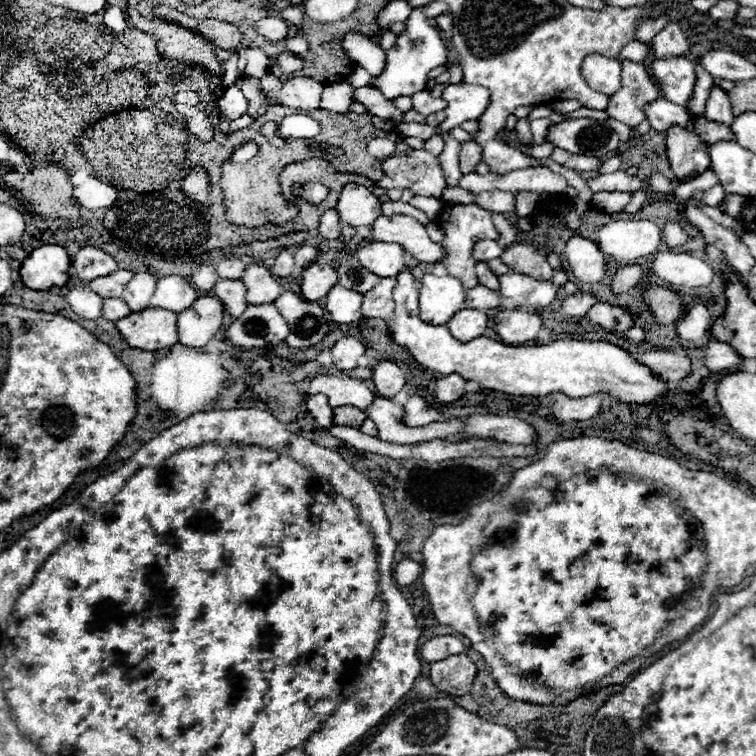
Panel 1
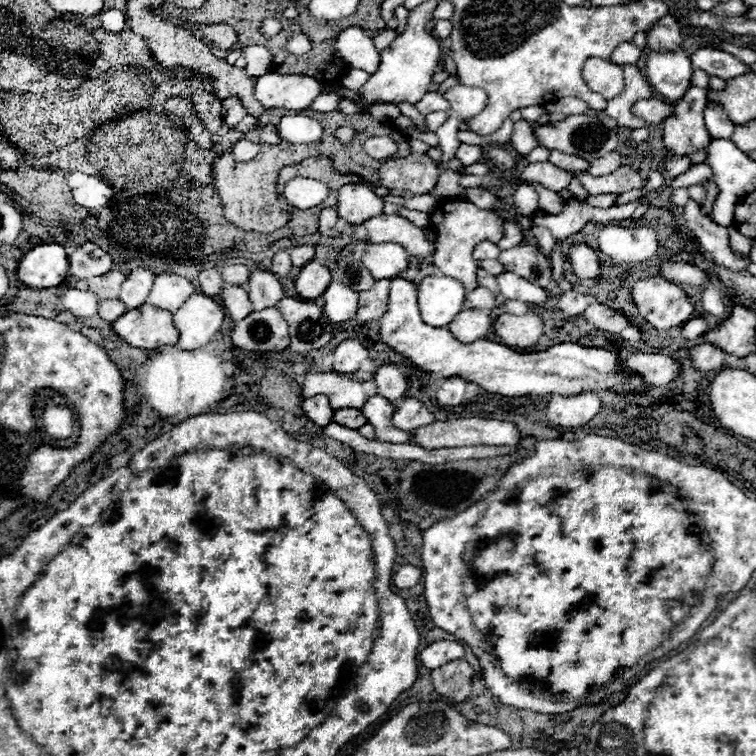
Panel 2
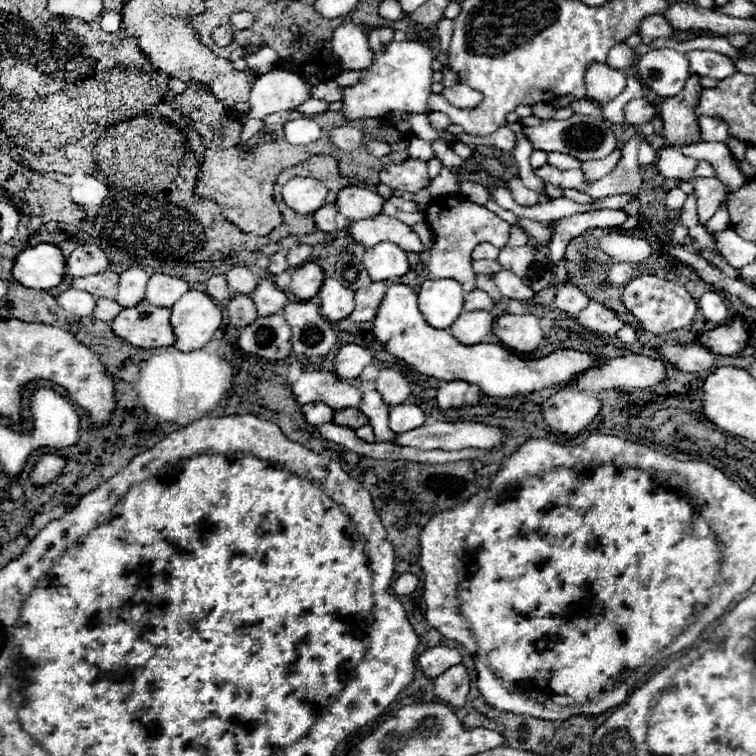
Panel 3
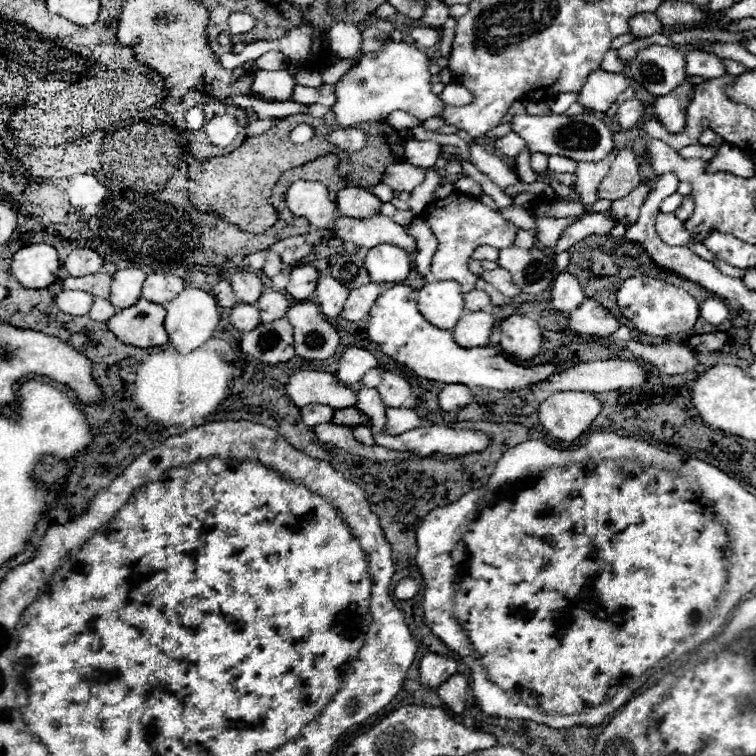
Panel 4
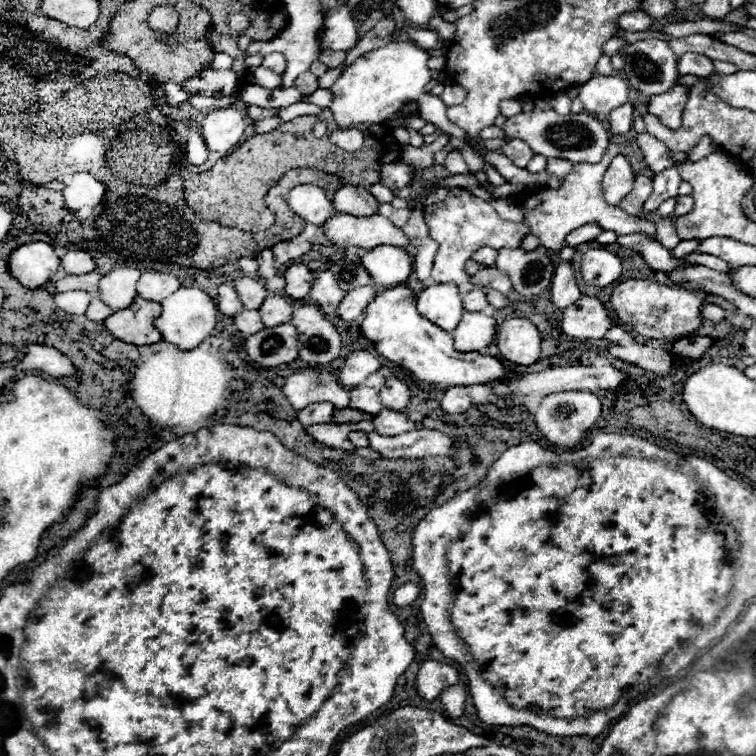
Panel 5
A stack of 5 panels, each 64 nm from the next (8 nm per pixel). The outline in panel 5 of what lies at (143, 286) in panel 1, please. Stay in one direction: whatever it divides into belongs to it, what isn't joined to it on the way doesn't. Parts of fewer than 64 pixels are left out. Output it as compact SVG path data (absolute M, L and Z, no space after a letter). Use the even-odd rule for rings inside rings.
M116 268L100 280L100 298L112 308L126 308L134 296L138 296L138 280L142 272L136 268Z

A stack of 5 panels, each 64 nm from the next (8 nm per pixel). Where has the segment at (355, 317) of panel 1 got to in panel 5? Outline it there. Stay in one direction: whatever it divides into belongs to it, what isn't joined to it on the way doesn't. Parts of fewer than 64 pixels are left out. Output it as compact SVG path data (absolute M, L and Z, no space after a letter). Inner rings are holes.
M328 270L316 276L312 290L310 290L310 298L320 306L324 314L336 314L336 308L344 296L346 292L338 286L334 274L330 274Z

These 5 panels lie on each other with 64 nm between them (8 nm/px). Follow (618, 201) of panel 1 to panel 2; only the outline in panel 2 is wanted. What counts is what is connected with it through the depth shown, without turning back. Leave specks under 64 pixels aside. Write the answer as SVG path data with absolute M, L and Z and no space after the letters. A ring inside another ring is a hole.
M598 194L598 196L590 196L586 202L590 206L598 206L598 208L612 208L616 204L618 194Z

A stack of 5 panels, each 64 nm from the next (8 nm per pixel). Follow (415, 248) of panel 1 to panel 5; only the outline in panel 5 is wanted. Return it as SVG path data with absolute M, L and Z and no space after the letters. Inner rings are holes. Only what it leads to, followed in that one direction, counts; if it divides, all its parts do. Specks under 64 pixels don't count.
M336 214L324 226L326 226L326 236L336 246L354 244L354 246L372 250L374 246L382 246L382 244L390 244L398 248L406 248L410 244L406 234L380 214L370 218Z

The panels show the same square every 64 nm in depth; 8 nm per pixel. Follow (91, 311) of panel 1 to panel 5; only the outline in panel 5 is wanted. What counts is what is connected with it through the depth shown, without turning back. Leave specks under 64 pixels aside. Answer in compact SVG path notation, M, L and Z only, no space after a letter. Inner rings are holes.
M68 290L68 292L58 292L56 296L56 306L68 314L82 316L86 314L86 308L90 306L92 294L84 290Z

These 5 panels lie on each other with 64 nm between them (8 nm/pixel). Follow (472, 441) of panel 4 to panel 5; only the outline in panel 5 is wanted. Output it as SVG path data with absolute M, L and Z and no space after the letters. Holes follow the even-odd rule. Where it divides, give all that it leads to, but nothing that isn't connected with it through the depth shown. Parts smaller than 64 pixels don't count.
M430 428L410 430L398 436L368 434L370 448L378 450L384 458L424 458L424 456L450 456L456 448L456 438Z

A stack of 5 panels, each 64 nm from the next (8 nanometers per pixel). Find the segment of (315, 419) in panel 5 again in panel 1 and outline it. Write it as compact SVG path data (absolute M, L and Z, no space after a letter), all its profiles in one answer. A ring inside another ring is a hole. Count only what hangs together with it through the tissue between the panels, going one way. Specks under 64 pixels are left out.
M312 394L312 396L308 396L306 408L308 408L308 412L316 418L316 422L322 428L330 428L334 424L334 410L328 404L328 398L324 394Z

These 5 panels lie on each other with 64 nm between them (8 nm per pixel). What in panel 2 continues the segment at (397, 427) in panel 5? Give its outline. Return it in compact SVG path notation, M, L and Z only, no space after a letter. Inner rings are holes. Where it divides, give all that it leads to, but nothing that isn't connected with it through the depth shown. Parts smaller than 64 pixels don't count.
M406 398L394 414L394 424L404 430L416 430L432 422L436 422L434 414L416 398Z

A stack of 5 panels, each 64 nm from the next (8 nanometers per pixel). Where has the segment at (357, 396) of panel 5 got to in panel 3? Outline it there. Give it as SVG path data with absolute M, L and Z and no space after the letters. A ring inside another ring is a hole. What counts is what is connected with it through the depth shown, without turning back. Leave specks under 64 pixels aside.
M376 390L364 392L362 402L360 402L358 408L362 408L362 412L366 412L378 442L394 442L396 440L398 434L390 432L390 426L388 426L388 410L390 410L390 406L384 404L382 396Z

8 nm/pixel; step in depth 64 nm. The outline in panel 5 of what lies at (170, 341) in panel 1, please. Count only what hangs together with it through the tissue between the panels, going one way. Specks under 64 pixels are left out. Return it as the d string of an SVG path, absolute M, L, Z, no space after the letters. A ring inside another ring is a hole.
M134 298L132 306L114 312L104 320L108 332L118 340L128 344L156 344L162 334L154 326L154 320L162 314L158 302L148 302L144 298Z

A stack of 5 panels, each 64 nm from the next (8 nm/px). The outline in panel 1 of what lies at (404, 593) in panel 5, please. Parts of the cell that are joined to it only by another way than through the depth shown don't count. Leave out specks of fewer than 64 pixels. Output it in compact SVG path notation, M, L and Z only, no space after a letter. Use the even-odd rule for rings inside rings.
M406 558L406 560L402 560L402 562L396 564L394 578L396 578L396 582L400 586L406 586L406 584L412 584L420 576L420 572L422 572L420 564L414 562L414 560L410 560L410 558Z

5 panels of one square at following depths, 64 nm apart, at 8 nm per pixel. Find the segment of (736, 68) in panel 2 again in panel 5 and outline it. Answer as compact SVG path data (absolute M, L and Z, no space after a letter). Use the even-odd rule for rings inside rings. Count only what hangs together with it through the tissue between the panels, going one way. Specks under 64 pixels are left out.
M688 52L684 56L680 56L678 60L678 70L682 74L692 74L692 76L700 76L700 78L706 78L706 76L712 76L716 70L714 70L714 64L708 56L702 56L702 54L694 54L694 52Z

